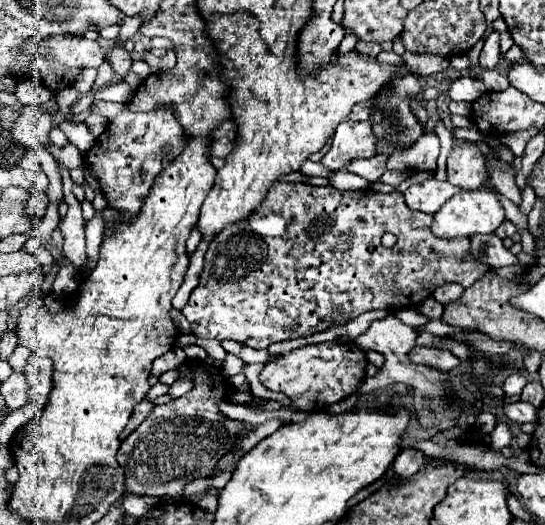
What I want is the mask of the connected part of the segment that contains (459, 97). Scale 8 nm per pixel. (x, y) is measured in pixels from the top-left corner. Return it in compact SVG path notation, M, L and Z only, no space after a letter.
M460 77L456 81L450 81L448 95L452 101L476 101L480 95L484 95L484 83L478 77Z

